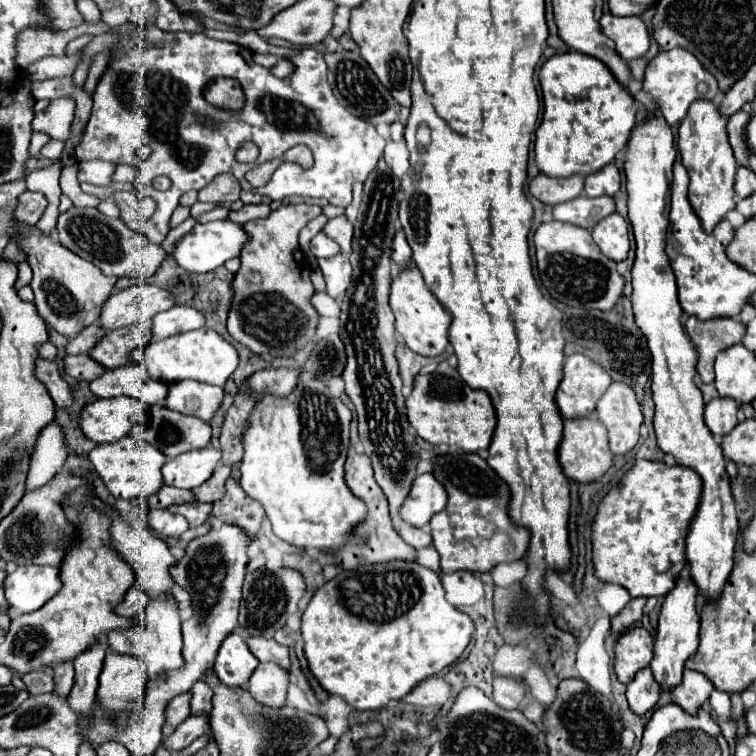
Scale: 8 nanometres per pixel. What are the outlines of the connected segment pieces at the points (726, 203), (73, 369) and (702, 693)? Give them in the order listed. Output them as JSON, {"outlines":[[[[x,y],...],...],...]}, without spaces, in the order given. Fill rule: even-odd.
{"outlines":[[[[698,101],[698,103],[692,103],[678,131],[678,149],[682,155],[682,163],[690,175],[688,199],[706,233],[712,233],[714,227],[736,205],[734,203],[734,177],[736,177],[738,165],[734,159],[732,147],[728,143],[726,121],[728,119],[720,115],[716,103]]],[[[66,355],[64,361],[66,361],[66,373],[78,381],[94,381],[106,371],[100,363],[88,359],[88,355]]],[[[686,669],[684,677],[682,677],[682,683],[676,685],[676,689],[672,693],[674,693],[674,701],[684,711],[696,713],[698,707],[702,707],[706,703],[712,689],[714,687],[712,687],[712,683],[706,675],[700,675],[692,669]]]]}

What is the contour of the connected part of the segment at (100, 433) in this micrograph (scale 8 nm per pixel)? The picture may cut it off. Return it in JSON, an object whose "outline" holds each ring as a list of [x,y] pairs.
{"outline":[[[132,397],[96,399],[82,411],[82,431],[94,443],[114,443],[126,437],[132,425],[140,419],[148,419],[150,407]]]}

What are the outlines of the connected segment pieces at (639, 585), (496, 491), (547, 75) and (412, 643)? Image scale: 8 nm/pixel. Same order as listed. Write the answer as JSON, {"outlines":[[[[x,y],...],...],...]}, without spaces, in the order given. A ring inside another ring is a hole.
{"outlines":[[[[636,461],[634,467],[624,473],[622,481],[616,487],[612,487],[604,495],[604,499],[598,503],[598,511],[596,511],[596,517],[592,521],[592,563],[594,563],[594,575],[600,581],[604,581],[604,583],[616,583],[616,585],[624,587],[632,597],[664,597],[676,585],[676,575],[680,575],[680,571],[686,565],[684,539],[686,539],[686,533],[688,533],[690,519],[696,513],[698,501],[700,501],[700,477],[696,475],[696,471],[690,471],[688,467],[680,467],[680,465],[668,467],[662,461]]],[[[450,453],[434,463],[434,475],[448,491],[448,517],[432,517],[432,543],[440,553],[440,569],[488,573],[500,563],[518,561],[530,545],[530,531],[512,523],[508,515],[510,489],[488,463],[476,453]]],[[[584,53],[554,55],[540,67],[540,87],[544,115],[536,129],[534,153],[544,175],[590,175],[612,163],[614,155],[626,147],[638,105],[602,61]]],[[[388,561],[380,565],[364,565],[354,571],[342,571],[326,581],[310,599],[302,613],[304,653],[310,671],[320,685],[342,697],[352,709],[382,709],[390,701],[408,695],[422,679],[432,677],[456,663],[472,639],[472,619],[450,605],[444,597],[444,587],[436,571],[414,561]]]]}

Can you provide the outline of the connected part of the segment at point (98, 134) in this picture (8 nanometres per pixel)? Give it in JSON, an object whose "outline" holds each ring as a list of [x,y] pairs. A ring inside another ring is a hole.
{"outline":[[[124,23],[124,27],[118,27],[120,55],[108,65],[108,69],[104,71],[104,75],[98,81],[98,87],[94,91],[92,117],[84,131],[84,139],[80,139],[80,143],[76,145],[76,157],[78,159],[104,159],[104,161],[112,161],[116,165],[124,163],[124,165],[132,165],[132,167],[140,169],[144,161],[140,161],[136,153],[140,151],[142,145],[150,147],[152,153],[146,159],[146,161],[150,161],[150,197],[156,199],[158,207],[156,207],[156,213],[142,225],[142,233],[148,237],[148,241],[162,243],[170,231],[170,215],[178,207],[180,197],[190,189],[202,189],[220,173],[232,173],[240,181],[242,189],[258,191],[260,195],[268,195],[270,199],[306,195],[306,197],[324,197],[324,199],[328,199],[330,205],[336,205],[336,207],[348,207],[352,201],[352,183],[356,183],[356,181],[364,183],[366,177],[370,175],[370,171],[378,165],[386,139],[376,133],[374,125],[354,117],[336,101],[336,97],[326,81],[326,63],[324,63],[324,55],[320,51],[316,51],[312,47],[302,47],[298,51],[298,55],[290,60],[294,64],[294,73],[286,79],[276,79],[270,75],[268,69],[254,63],[250,49],[246,55],[246,49],[242,45],[228,43],[228,41],[216,41],[216,39],[206,37],[204,33],[164,33],[162,29],[152,25],[152,27],[148,27],[146,39],[156,43],[158,47],[152,47],[146,51],[134,51],[134,47],[140,43],[134,39],[136,29],[140,29],[140,27],[134,27],[132,23]],[[216,77],[232,77],[242,83],[242,91],[246,97],[242,109],[238,109],[238,111],[218,109],[204,99],[206,85]],[[200,117],[214,121],[214,125],[202,125],[198,121]],[[246,141],[256,143],[256,147],[260,149],[258,159],[248,165],[238,163],[234,159],[236,149]],[[298,143],[312,149],[314,161],[316,161],[312,169],[302,169],[296,163],[284,163],[284,165],[278,165],[272,179],[264,187],[254,189],[246,181],[244,175],[250,169],[254,169],[270,159],[280,157],[284,151],[288,151],[290,147],[294,147]],[[156,175],[166,175],[166,177],[180,175],[180,177],[170,177],[172,187],[168,191],[160,193],[160,191],[152,189],[152,179]]]}

